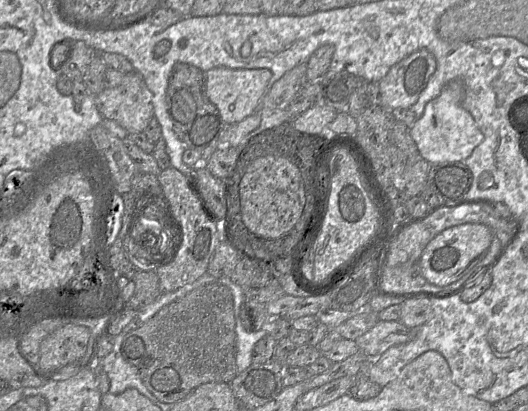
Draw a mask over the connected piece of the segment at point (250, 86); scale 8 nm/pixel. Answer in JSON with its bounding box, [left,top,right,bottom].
[206,67,272,124]

